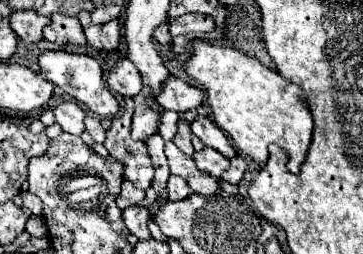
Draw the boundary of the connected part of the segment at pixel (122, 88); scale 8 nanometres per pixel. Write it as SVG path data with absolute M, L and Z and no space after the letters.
M125 57L107 73L107 85L119 95L135 97L141 91L141 75L137 67Z

